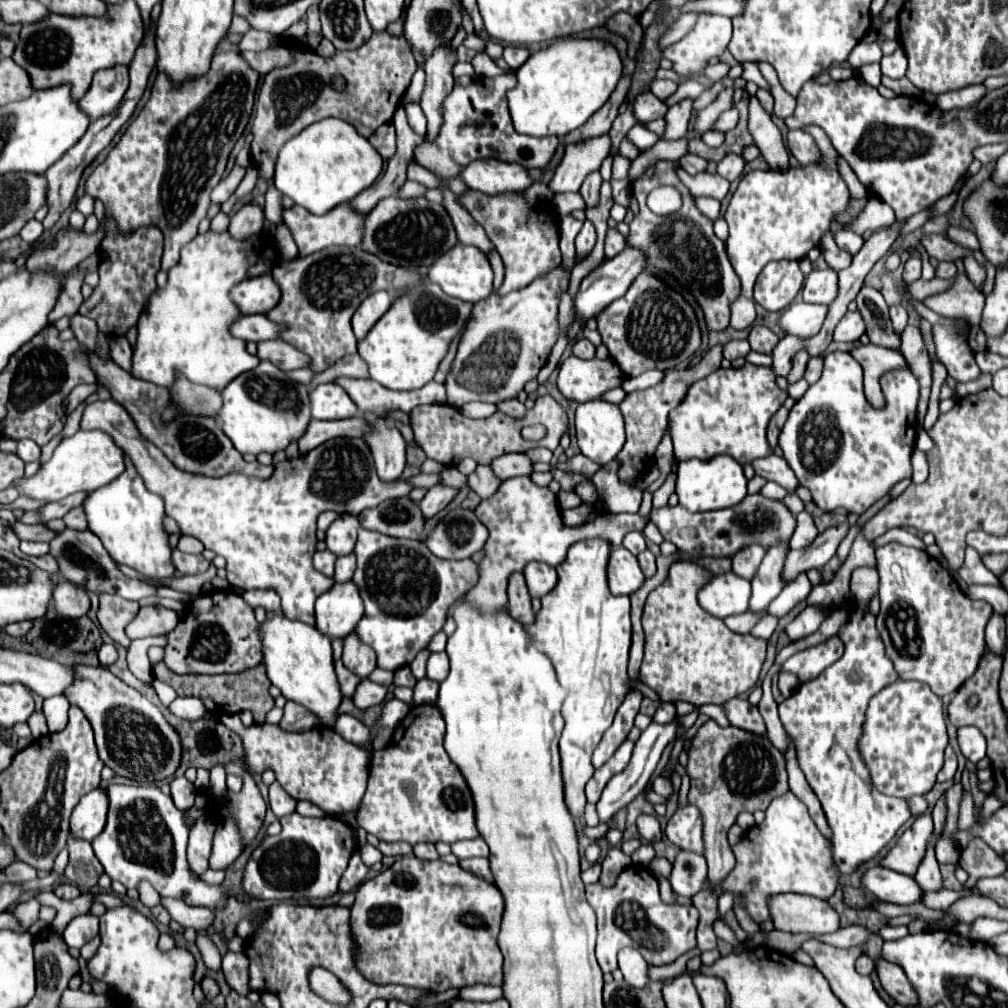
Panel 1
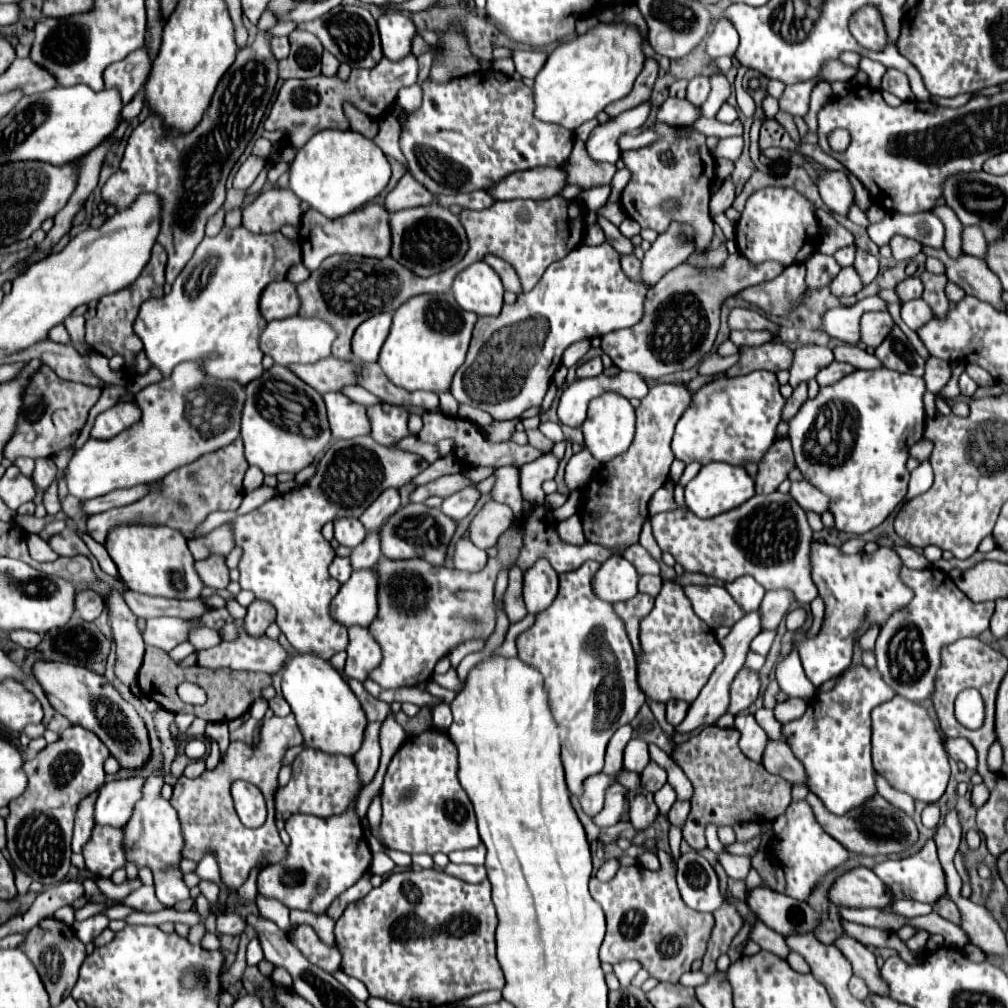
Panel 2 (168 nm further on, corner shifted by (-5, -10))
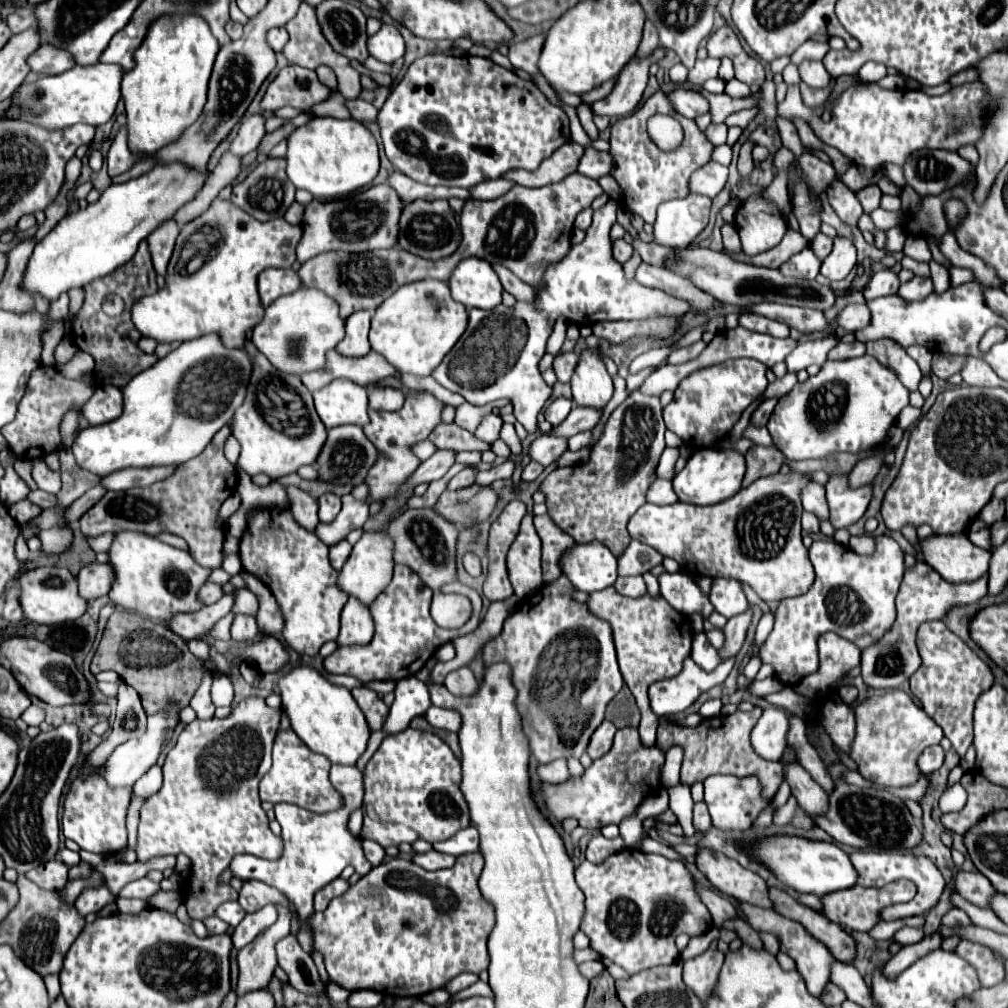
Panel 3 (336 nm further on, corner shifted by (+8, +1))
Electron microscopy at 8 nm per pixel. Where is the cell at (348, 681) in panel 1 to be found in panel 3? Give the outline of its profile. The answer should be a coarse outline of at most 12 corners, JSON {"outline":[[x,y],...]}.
{"outline":[[351,689],[371,731],[387,717],[387,705],[373,689]]}

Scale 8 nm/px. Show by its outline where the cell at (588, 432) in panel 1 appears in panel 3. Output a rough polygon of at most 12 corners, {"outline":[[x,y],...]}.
{"outline":[[587,349],[571,377],[573,401],[603,411],[611,377]]}

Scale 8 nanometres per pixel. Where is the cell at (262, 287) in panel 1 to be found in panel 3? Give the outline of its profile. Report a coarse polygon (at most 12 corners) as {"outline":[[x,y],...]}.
{"outline":[[265,269],[259,275],[263,307],[295,293],[299,275],[293,269]]}

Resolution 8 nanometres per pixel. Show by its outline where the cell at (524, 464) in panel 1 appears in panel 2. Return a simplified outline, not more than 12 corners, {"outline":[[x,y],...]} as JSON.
{"outline":[[542,454],[520,468],[524,500],[544,504],[542,482],[552,480],[558,458]]}

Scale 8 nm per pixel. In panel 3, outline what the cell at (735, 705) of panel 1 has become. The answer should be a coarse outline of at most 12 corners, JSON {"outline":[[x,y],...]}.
{"outline":[[797,761],[781,765],[799,807],[827,811],[827,793]]}

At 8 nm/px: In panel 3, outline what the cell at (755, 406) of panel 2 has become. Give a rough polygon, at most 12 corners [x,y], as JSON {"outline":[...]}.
{"outline":[[735,359],[679,383],[663,419],[685,445],[723,439],[765,389]]}

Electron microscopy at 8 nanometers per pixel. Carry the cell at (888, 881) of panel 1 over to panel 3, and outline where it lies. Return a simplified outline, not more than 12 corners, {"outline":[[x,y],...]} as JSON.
{"outline":[[769,837],[753,855],[799,893],[857,885],[835,843]]}

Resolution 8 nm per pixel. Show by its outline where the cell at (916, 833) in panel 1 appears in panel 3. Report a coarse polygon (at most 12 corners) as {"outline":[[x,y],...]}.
{"outline":[[855,851],[859,883],[883,887],[897,879],[917,895],[883,911],[885,921],[925,915],[945,879],[921,855]]}

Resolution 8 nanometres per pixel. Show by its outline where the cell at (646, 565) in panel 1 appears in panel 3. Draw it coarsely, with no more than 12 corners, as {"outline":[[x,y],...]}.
{"outline":[[641,575],[619,577],[613,585],[625,597],[641,597],[645,581]]}

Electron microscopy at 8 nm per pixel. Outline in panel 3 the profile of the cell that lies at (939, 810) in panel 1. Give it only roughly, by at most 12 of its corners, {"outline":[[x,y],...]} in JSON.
{"outline":[[963,941],[955,953],[975,965],[983,987],[1005,979],[989,947]]}

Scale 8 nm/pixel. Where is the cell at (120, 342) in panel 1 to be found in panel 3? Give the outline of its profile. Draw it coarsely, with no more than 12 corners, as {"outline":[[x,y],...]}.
{"outline":[[181,343],[71,447],[103,477],[197,457],[243,403],[251,359]]}

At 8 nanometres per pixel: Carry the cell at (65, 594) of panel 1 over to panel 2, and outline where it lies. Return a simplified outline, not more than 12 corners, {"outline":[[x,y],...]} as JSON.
{"outline":[[94,590],[76,594],[76,612],[88,622],[106,606]]}

